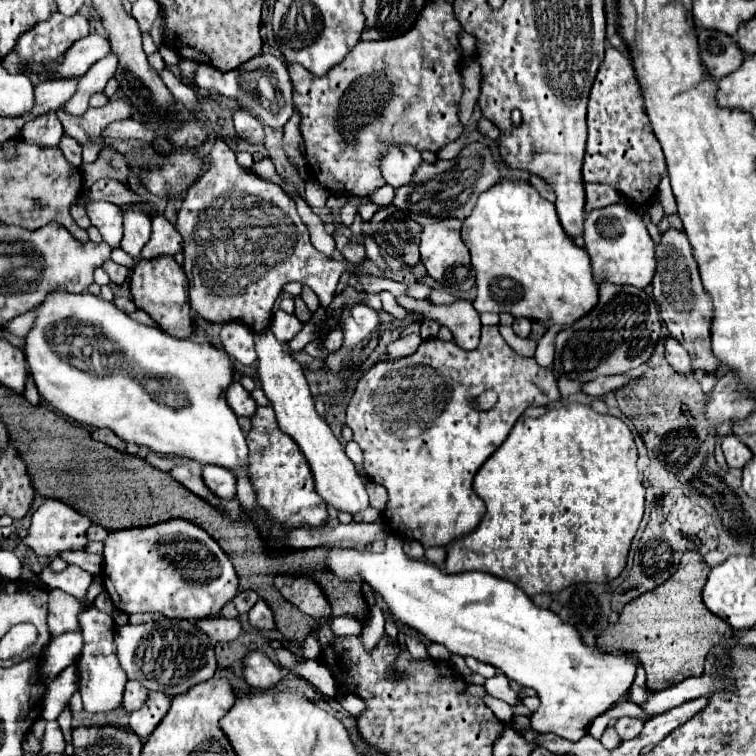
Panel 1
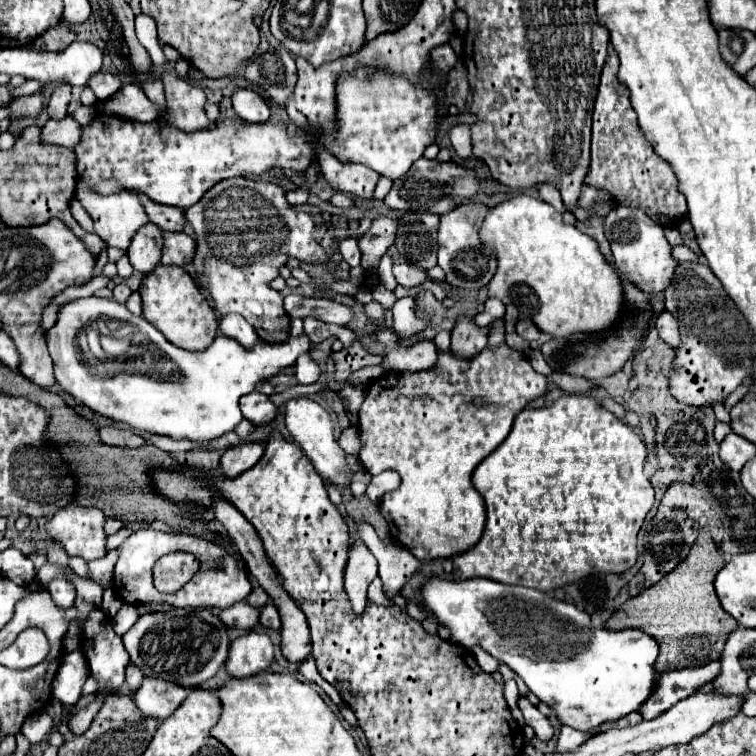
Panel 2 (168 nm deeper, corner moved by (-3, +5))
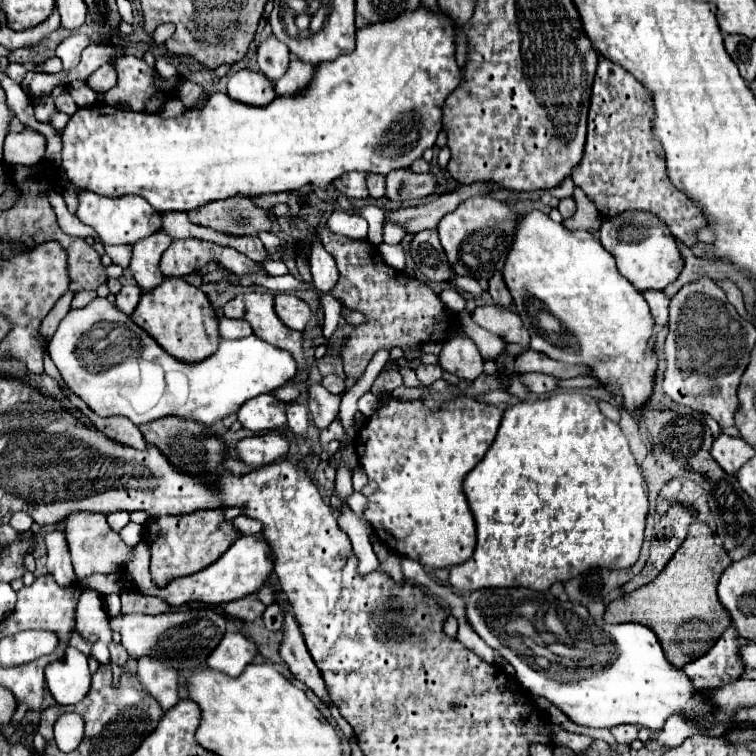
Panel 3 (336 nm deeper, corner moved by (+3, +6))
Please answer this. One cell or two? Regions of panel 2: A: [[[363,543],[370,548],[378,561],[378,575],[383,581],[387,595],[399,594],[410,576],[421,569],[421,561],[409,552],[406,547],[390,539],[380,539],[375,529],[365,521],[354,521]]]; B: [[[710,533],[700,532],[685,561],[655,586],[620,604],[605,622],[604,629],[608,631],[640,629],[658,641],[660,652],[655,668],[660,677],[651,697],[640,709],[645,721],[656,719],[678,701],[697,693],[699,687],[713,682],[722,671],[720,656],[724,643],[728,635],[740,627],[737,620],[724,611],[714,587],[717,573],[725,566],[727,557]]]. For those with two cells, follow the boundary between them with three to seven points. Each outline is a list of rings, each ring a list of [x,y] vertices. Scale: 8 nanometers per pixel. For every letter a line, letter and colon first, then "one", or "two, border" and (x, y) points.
A: one
B: two, border (719, 660), (707, 662), (701, 666), (686, 666), (660, 673)

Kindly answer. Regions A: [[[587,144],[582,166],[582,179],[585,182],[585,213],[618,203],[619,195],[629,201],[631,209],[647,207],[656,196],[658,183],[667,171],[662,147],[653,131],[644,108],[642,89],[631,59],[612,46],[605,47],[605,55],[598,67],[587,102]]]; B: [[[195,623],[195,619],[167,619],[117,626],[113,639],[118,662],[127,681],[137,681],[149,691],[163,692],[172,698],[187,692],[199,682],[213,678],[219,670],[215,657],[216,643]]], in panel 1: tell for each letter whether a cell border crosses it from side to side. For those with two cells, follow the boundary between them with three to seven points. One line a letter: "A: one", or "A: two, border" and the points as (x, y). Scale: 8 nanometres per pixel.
A: two, border (585, 183), (606, 183), (619, 194)
B: one

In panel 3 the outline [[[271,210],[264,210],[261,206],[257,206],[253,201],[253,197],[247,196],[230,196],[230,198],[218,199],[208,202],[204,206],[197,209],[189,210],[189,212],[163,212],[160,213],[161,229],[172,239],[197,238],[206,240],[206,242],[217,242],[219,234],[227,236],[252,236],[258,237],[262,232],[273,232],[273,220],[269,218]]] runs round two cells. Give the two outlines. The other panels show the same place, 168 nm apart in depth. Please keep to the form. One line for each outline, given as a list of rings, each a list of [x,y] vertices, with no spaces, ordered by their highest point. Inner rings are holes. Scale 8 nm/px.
[[[234,195],[208,202],[186,213],[193,224],[227,236],[258,237],[261,231],[273,232],[273,220],[269,218],[270,211],[257,206],[253,197]]]
[[[163,212],[160,213],[161,229],[172,239],[197,238],[206,242],[217,242],[219,234],[215,230],[193,224],[189,221],[186,212]]]

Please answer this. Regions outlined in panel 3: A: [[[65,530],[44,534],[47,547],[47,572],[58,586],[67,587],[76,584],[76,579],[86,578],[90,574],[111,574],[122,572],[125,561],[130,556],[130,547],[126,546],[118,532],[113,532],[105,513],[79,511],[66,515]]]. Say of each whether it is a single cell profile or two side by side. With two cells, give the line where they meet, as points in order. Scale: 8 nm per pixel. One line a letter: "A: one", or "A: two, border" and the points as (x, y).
A: two, border (63, 532), (65, 544), (68, 548), (69, 560), (76, 578)

